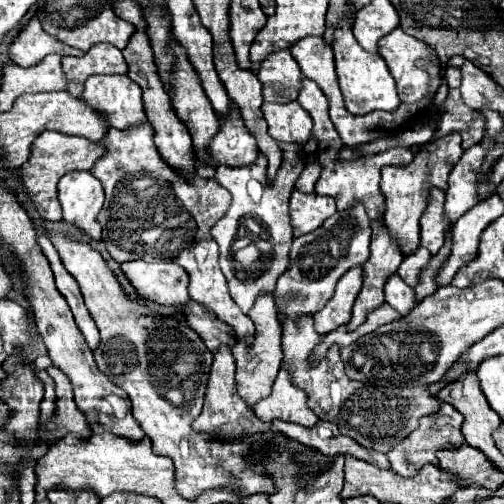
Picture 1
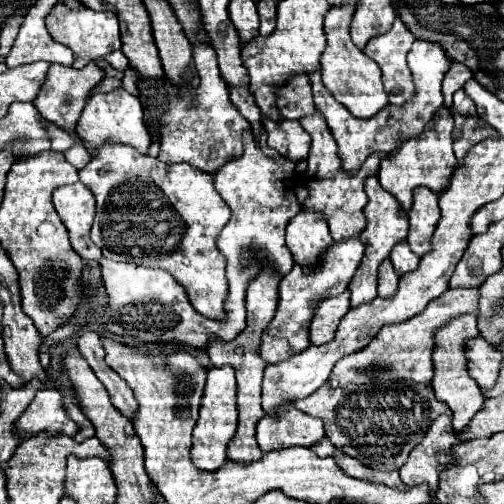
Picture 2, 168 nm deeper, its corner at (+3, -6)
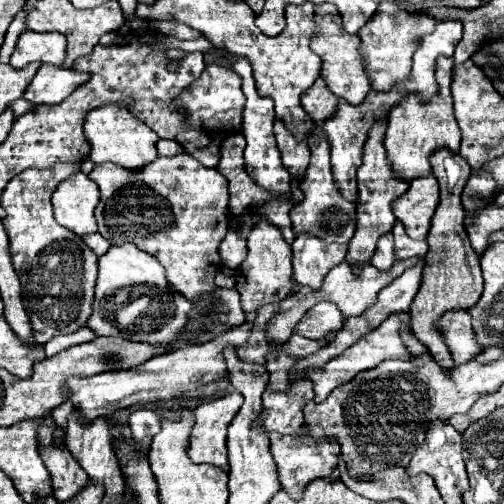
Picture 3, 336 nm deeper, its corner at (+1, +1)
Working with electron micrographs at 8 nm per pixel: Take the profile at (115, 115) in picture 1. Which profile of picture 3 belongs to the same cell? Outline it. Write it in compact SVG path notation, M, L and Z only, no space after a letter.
M108 104L108 106L102 106L102 108L96 108L96 110L88 112L86 124L84 124L84 134L90 140L90 146L92 146L90 160L94 164L114 162L114 164L118 164L122 168L138 170L138 168L150 164L152 160L158 158L156 142L160 138L156 136L156 132L150 130L132 112L128 112L126 108L116 106L116 104Z

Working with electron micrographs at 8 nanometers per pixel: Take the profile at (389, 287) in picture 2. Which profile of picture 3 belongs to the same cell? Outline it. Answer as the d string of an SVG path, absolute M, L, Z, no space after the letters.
M388 232L386 236L382 236L382 240L378 240L378 252L374 252L374 260L370 260L370 264L378 270L390 270L394 260L394 240Z

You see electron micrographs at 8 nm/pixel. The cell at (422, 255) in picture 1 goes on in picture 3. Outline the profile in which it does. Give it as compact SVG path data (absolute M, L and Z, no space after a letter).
M400 220L394 222L394 228L392 228L392 234L394 234L394 254L396 254L396 260L406 260L406 258L422 258L426 256L428 252L428 244L426 242L416 242L412 238L408 238L408 234L404 232L404 226Z

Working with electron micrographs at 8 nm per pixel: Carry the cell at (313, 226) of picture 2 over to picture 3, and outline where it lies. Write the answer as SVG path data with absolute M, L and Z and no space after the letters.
M300 234L294 244L294 280L300 286L320 288L324 276L346 258L346 244L326 244L312 234Z

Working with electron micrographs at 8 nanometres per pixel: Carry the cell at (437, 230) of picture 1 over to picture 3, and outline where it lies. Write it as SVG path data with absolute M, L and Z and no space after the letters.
M430 174L412 180L408 192L402 194L398 202L394 202L394 216L404 224L406 234L412 240L426 240L438 200L438 180Z

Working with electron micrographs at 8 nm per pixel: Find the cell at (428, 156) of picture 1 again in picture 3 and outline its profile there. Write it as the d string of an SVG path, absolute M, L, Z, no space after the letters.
M442 56L442 60L438 60L436 80L438 80L440 90L438 90L438 96L434 96L434 100L430 100L430 104L422 104L422 100L418 100L418 96L406 96L406 100L402 100L402 104L398 104L398 108L394 108L394 112L388 114L388 130L386 130L384 144L386 144L388 158L392 162L394 172L398 176L402 176L404 180L412 180L412 178L430 174L428 158L434 150L446 146L452 152L458 152L458 148L460 148L460 128L454 118L452 94L450 94L452 68L454 68L452 58Z

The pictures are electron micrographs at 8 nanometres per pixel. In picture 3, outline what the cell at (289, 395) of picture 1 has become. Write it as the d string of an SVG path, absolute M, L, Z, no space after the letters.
M276 432L270 434L270 450L272 450L272 456L278 466L282 488L284 488L284 492L288 492L288 496L294 496L294 500L298 500L298 496L302 496L302 488L306 488L306 484L310 480L328 478L330 472L336 470L338 458L340 458L340 446L330 444L330 442L332 440L318 444L312 436L298 438L298 436L282 436Z

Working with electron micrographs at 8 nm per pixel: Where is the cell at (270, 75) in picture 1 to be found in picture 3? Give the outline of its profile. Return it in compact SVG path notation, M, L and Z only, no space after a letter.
M318 78L304 94L302 94L302 108L312 116L316 124L326 122L334 116L338 108L338 98L326 90L326 84L322 78Z

